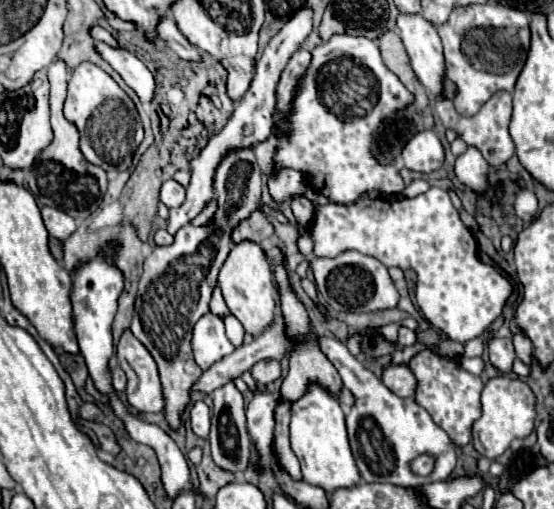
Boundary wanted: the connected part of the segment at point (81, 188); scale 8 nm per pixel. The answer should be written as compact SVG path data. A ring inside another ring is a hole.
M56 59L48 67L54 141L34 161L34 167L30 169L30 177L28 177L28 187L40 205L56 207L74 219L86 219L102 203L102 197L106 193L106 171L102 171L100 167L94 167L92 163L86 163L86 159L82 159L82 151L78 151L78 131L74 131L74 125L62 115L68 79L70 79L70 69L66 67L66 63Z

